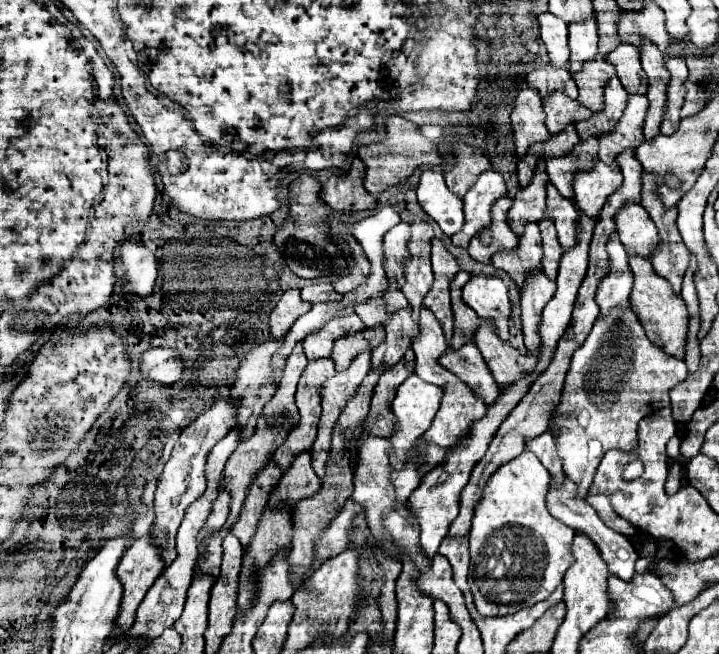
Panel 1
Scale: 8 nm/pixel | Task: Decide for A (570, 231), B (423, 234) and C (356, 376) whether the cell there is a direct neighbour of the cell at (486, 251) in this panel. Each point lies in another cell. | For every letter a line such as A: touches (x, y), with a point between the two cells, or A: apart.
A: apart
B: apart
C: apart

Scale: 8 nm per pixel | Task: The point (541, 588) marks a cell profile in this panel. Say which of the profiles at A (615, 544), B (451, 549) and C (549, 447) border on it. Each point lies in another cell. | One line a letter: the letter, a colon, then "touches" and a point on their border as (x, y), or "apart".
A: touches (555, 516)
B: touches (469, 561)
C: touches (540, 462)

